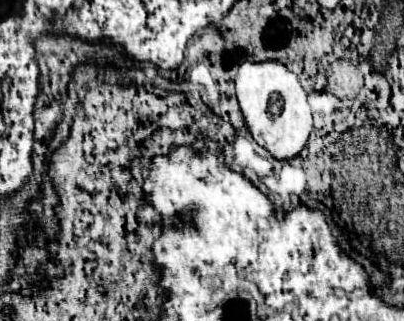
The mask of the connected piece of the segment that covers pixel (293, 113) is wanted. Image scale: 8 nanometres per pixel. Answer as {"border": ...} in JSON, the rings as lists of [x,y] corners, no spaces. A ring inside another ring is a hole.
{"border":[[[244,61],[236,75],[236,95],[242,115],[254,141],[266,147],[276,159],[292,159],[298,155],[312,131],[312,111],[308,105],[308,93],[282,61]]]}

